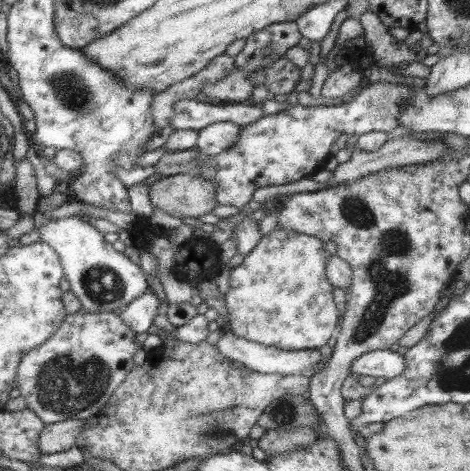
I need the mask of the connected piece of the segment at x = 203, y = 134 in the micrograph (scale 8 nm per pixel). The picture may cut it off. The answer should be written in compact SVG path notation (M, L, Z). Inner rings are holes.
M215 122L199 129L197 141L193 149L204 155L215 155L227 151L227 148L237 142L241 127L232 122Z

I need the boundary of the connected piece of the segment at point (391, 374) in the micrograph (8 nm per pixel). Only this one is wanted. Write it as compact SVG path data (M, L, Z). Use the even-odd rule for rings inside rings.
M388 349L361 354L355 361L351 361L348 374L351 376L371 376L385 381L401 375L404 370L402 351L390 352Z

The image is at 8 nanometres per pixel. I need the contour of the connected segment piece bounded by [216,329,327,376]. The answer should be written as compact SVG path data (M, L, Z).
M223 329L223 334L216 343L216 351L218 351L228 361L239 362L249 371L259 374L281 374L283 376L308 375L308 372L320 364L321 361L327 361L317 350L279 350L267 346L261 346L257 342L250 342L243 338L238 338L230 333L227 329Z

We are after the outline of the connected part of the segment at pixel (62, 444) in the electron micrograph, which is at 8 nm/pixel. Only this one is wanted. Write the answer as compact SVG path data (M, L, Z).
M71 419L47 424L38 435L38 450L42 454L67 451L76 445L76 437L83 430L84 420Z

